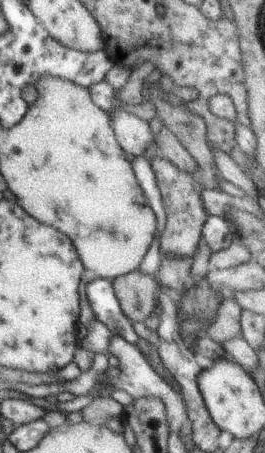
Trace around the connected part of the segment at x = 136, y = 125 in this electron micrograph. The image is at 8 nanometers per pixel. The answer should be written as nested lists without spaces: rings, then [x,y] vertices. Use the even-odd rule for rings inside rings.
[[[125,109],[115,110],[111,121],[120,147],[133,156],[145,154],[147,148],[154,142],[154,132],[150,122]]]

